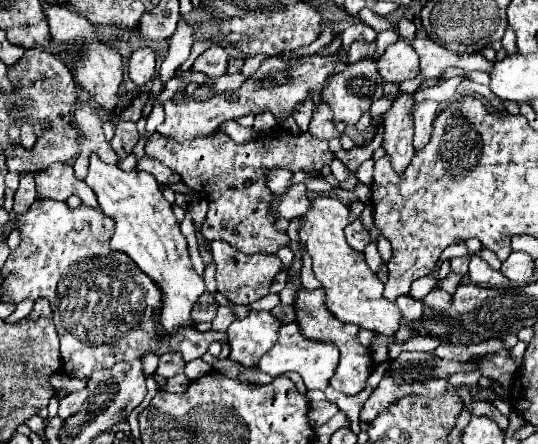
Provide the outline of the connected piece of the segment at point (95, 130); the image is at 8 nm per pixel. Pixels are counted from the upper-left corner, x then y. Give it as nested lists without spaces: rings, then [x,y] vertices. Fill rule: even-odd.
[[[81,102],[75,108],[75,130],[79,132],[81,150],[79,150],[79,156],[73,164],[73,168],[75,168],[75,176],[79,180],[83,180],[87,176],[87,164],[89,164],[91,154],[97,154],[103,162],[119,162],[117,154],[107,144],[101,126],[103,126],[103,120],[101,120],[97,108],[93,108],[89,102]]]

